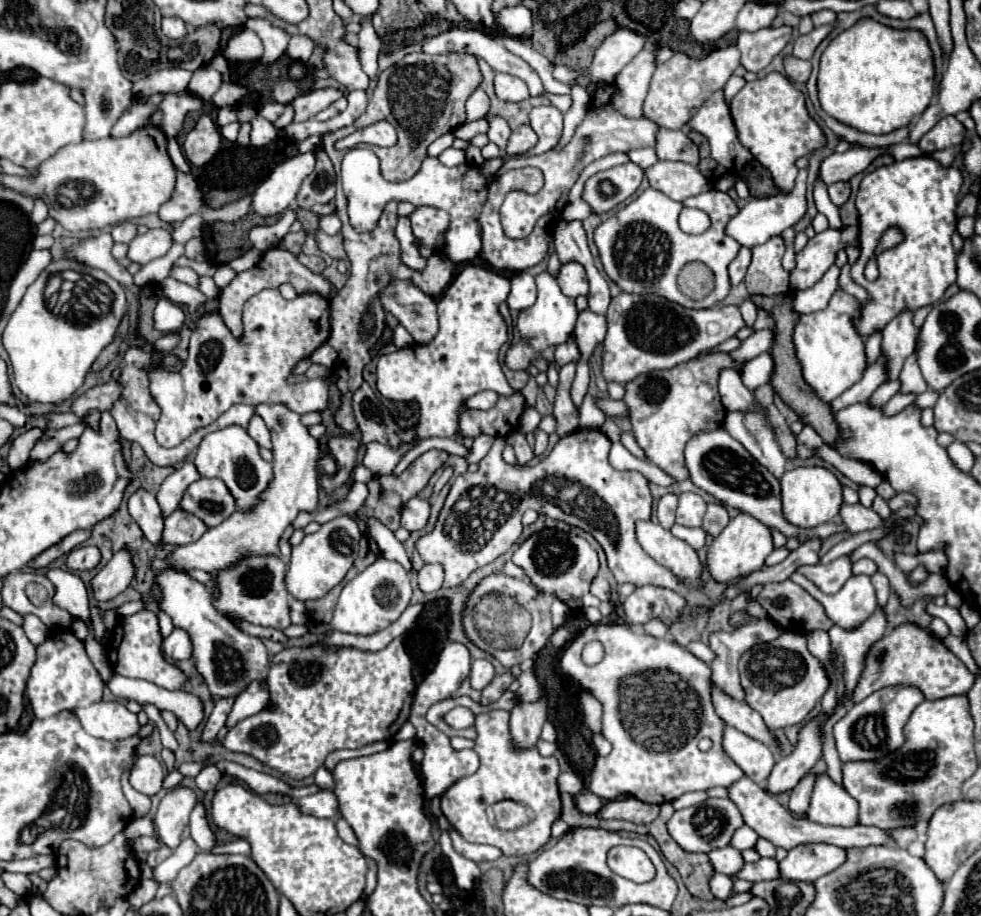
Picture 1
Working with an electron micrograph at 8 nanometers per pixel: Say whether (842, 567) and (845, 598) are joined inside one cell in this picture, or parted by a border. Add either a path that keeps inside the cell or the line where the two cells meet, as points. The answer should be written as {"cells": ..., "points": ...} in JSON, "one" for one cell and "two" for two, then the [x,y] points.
{"cells":"two","points":[[797,572],[812,581],[826,595],[835,595],[842,589],[844,583],[853,576]]}

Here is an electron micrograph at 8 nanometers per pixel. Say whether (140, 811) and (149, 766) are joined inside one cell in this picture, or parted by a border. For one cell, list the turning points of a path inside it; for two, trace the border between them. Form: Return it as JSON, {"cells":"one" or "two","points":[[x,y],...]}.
{"cells":"two","points":[[128,771],[130,785],[134,787],[136,791],[139,791],[140,793],[152,797]]}

